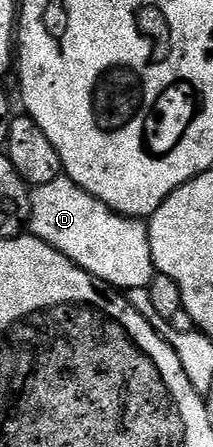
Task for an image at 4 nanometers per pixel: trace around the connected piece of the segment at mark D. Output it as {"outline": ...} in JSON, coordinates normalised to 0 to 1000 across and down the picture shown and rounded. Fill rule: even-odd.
{"outline":[[[310,396],[254,400],[230,414],[146,427],[141,523],[211,539],[310,586],[357,588],[423,622],[465,624],[577,655],[704,642],[737,613],[690,512],[676,492],[559,481]]]}

